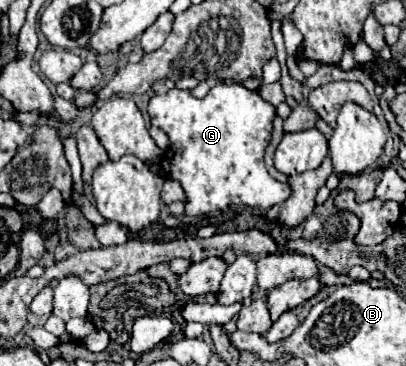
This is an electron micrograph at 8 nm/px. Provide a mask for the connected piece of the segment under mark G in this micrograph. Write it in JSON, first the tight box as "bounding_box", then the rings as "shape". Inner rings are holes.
{"bounding_box":[148,84,292,216],"shape":[[[216,84],[206,98],[198,100],[188,90],[172,88],[162,96],[150,98],[148,104],[150,124],[162,128],[170,138],[168,148],[168,162],[162,162],[162,168],[168,178],[178,180],[184,188],[186,202],[184,214],[186,216],[200,216],[222,210],[226,206],[250,206],[250,208],[272,208],[274,204],[284,202],[292,188],[288,184],[276,182],[264,166],[264,152],[272,138],[272,124],[276,116],[276,108],[262,100],[256,90],[248,90],[242,84]]]}

